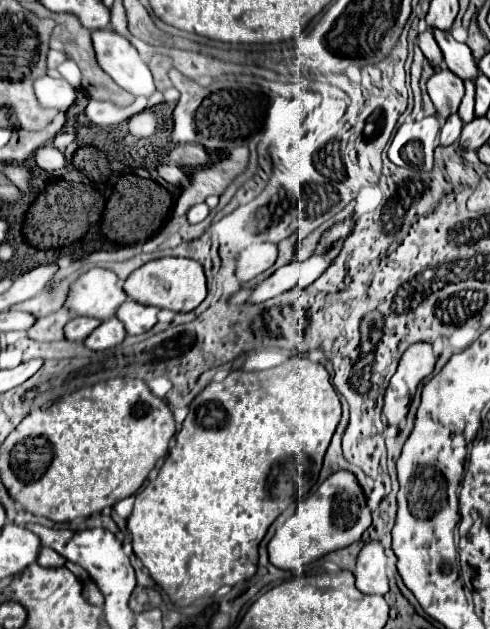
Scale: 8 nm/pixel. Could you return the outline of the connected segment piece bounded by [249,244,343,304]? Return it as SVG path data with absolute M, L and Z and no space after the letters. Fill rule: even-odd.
M335 244L335 248L331 250L323 250L323 252L315 252L309 260L305 262L299 262L299 260L293 260L291 264L279 268L269 280L265 280L263 284L259 284L253 292L253 296L249 298L249 302L257 304L257 302L265 302L269 298L275 298L287 290L293 290L297 286L301 288L307 288L311 286L331 264L333 260L339 256L341 252L341 244Z

